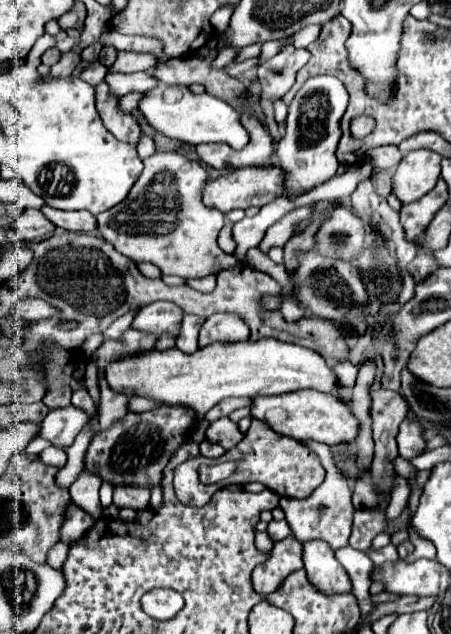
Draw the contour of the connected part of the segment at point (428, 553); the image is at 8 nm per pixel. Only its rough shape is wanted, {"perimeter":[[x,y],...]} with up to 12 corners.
{"perimeter":[[411,526],[409,536],[415,552],[404,560],[412,563],[419,558],[435,560],[435,546],[427,540],[415,538]]}

